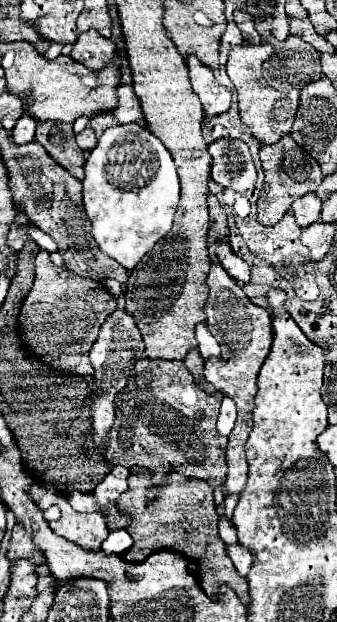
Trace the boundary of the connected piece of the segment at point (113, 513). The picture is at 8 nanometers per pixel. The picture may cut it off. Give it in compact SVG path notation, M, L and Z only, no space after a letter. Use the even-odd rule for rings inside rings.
M113 505L109 509L109 515L107 515L107 527L109 529L121 529L121 527L127 527L129 525L129 517L127 515L121 515L117 511L117 505Z

